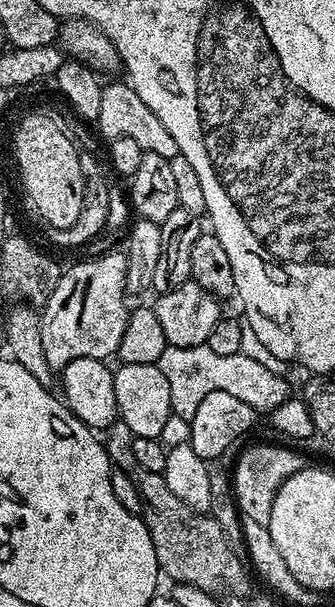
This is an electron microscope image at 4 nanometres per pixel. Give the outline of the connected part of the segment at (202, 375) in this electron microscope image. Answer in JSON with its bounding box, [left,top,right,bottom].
[158,345,291,420]

